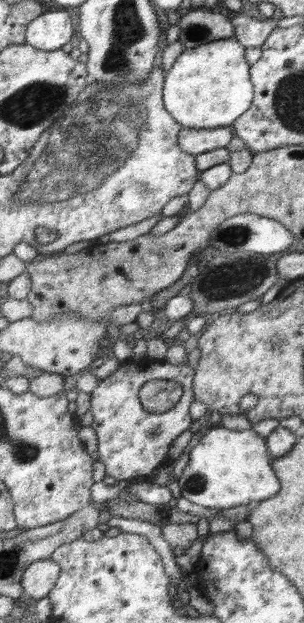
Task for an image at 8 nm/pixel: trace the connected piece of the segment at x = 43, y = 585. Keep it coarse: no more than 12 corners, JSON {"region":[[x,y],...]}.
{"region":[[49,558],[28,565],[22,591],[36,601],[46,597],[60,575]]}

